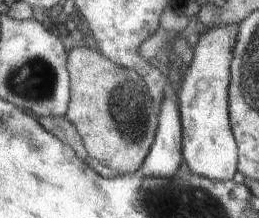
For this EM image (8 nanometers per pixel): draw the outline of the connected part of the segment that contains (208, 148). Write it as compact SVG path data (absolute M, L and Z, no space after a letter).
M241 24L210 27L196 46L190 68L180 74L184 82L178 95L185 130L185 162L196 174L212 180L234 180L239 171L240 150L231 121L230 95L240 31Z

